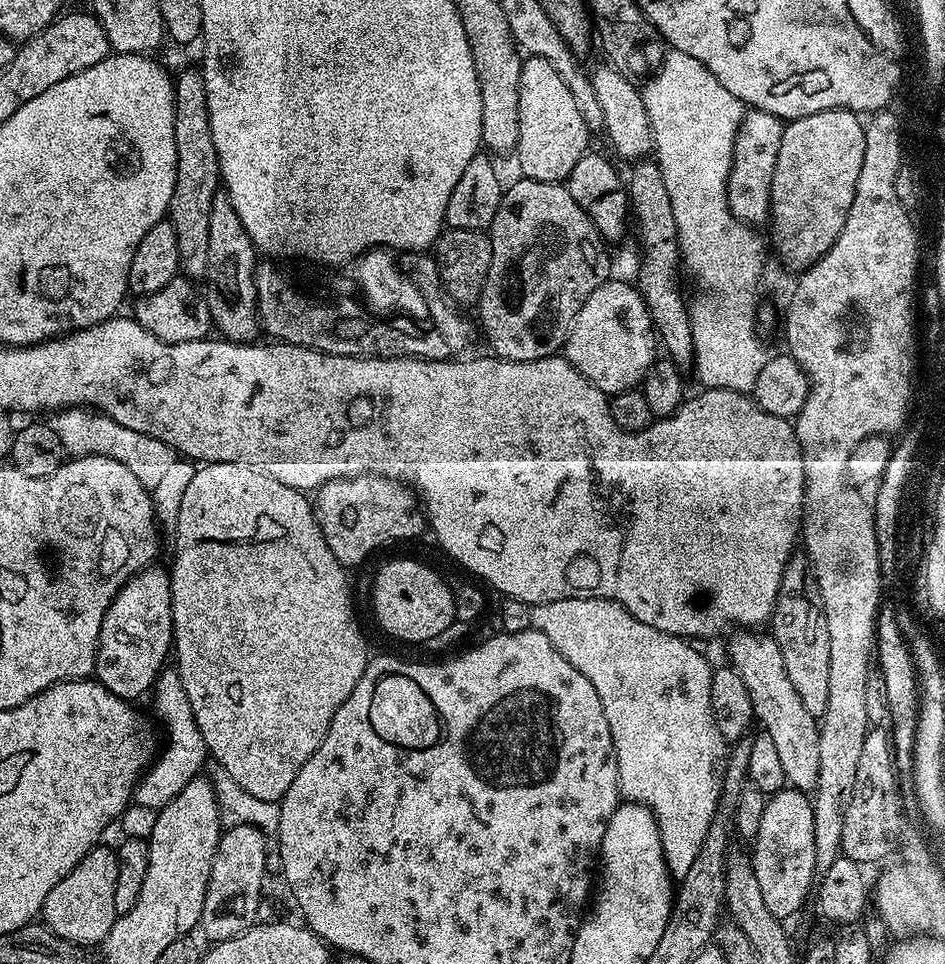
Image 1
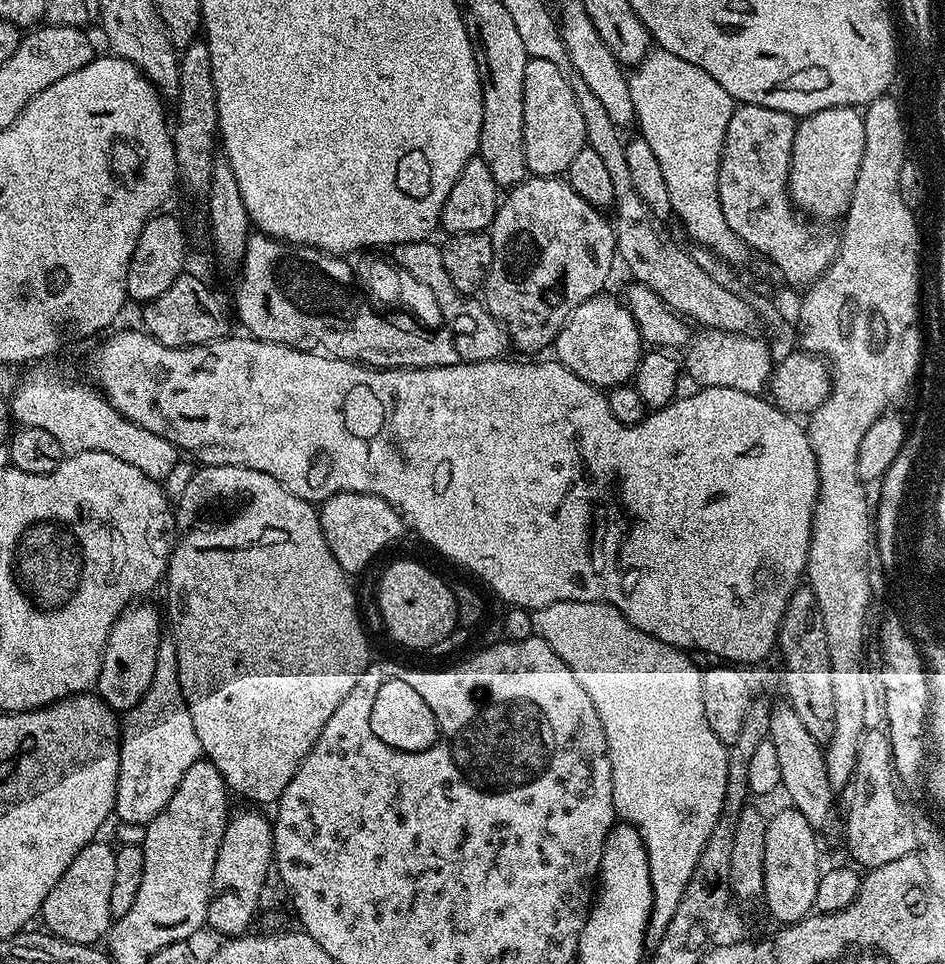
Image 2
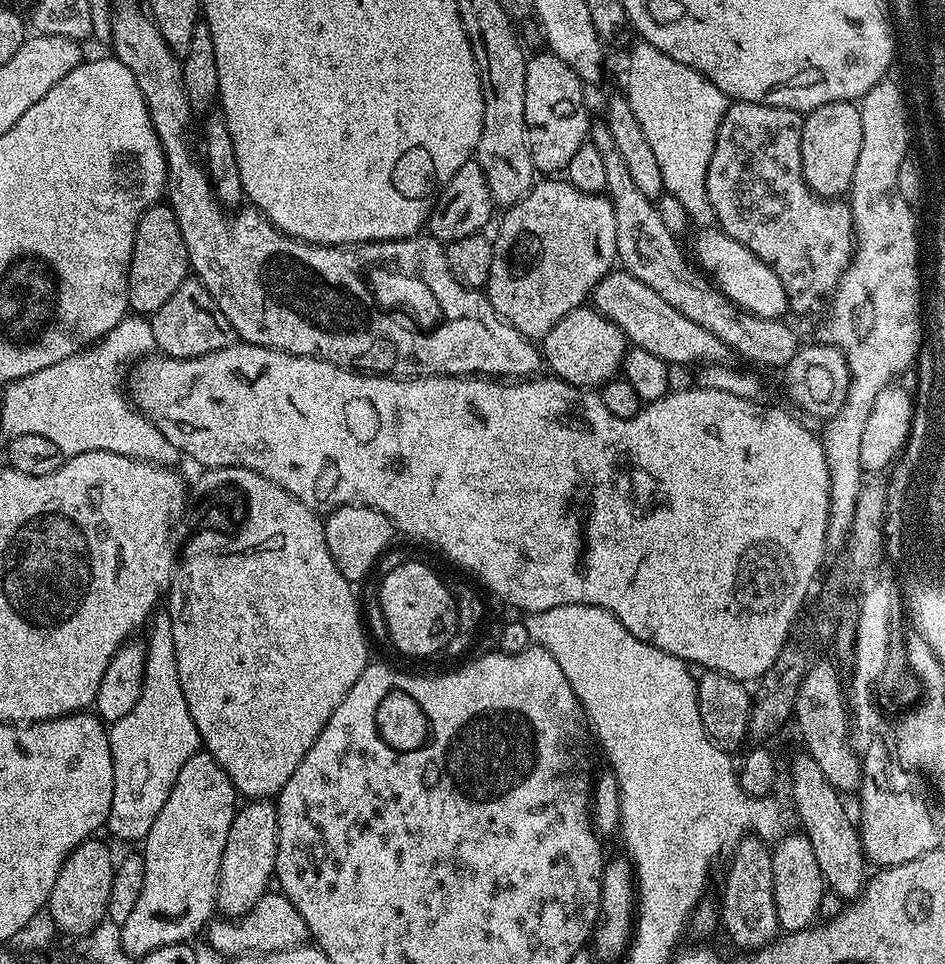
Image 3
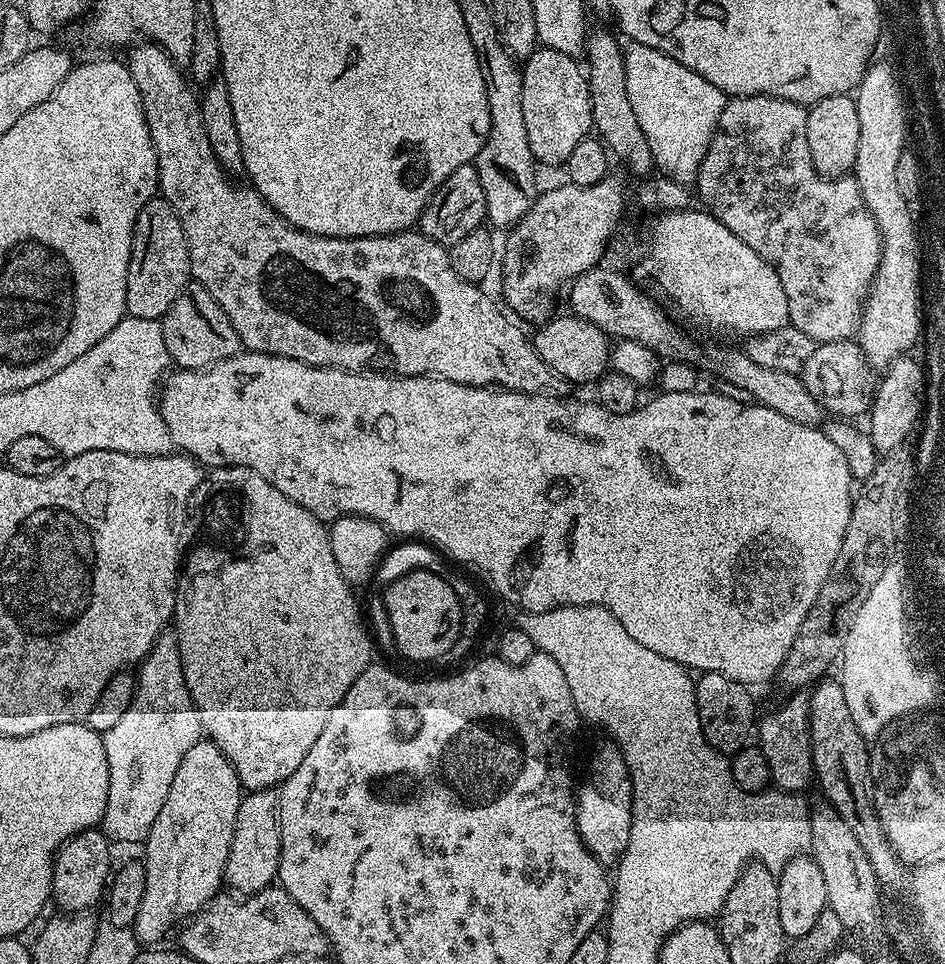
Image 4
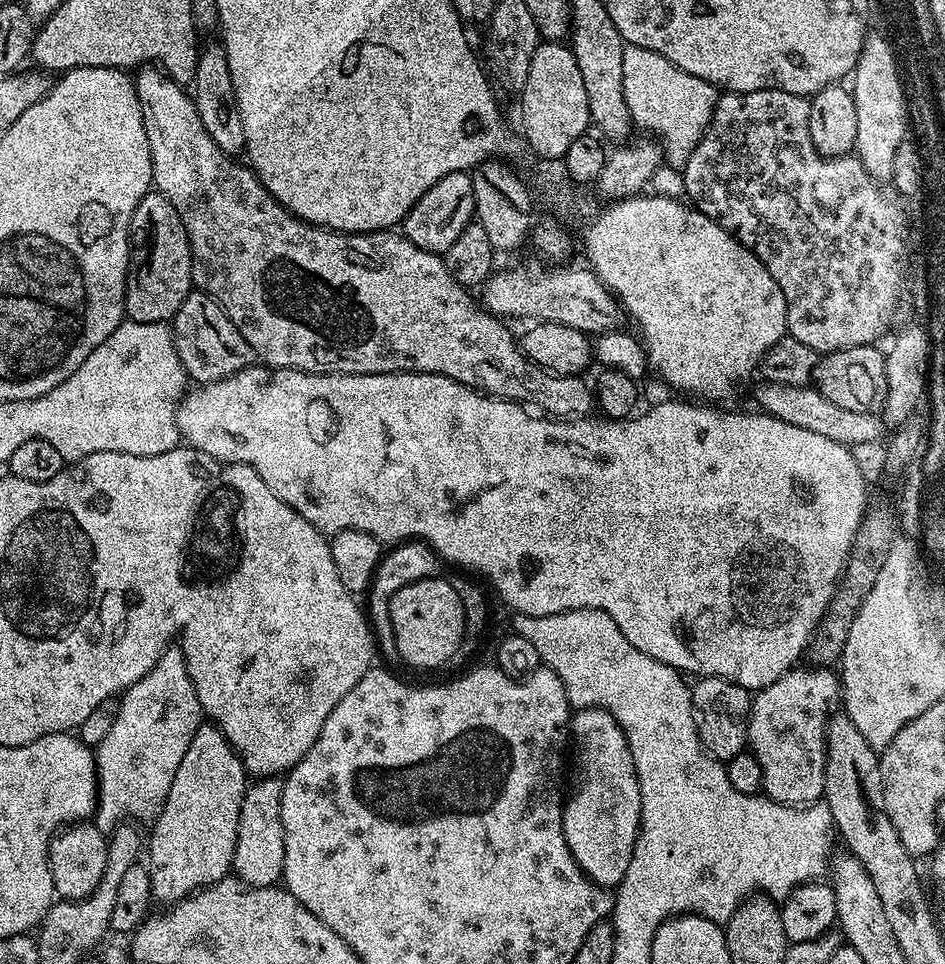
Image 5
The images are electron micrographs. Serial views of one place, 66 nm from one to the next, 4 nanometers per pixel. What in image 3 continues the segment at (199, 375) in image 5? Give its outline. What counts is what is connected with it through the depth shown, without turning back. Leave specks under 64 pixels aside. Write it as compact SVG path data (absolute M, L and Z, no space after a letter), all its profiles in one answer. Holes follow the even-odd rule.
M195 278L184 280L182 286L178 286L178 290L170 294L170 298L166 298L166 303L156 312L151 313L150 323L154 330L156 348L163 355L173 356L179 360L198 358L229 348L238 340L236 332L226 319L226 314L218 310L218 302L210 298L206 286L202 286Z

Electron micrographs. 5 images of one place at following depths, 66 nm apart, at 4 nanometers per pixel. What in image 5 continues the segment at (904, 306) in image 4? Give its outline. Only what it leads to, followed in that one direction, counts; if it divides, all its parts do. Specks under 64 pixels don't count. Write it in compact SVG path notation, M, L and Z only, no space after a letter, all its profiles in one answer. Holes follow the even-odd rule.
M869 34L864 38L860 57L851 73L850 91L858 110L858 138L854 149L862 166L878 182L892 179L894 150L902 146L910 132L909 102L906 99L906 84L901 69L896 69L898 56L883 35Z

